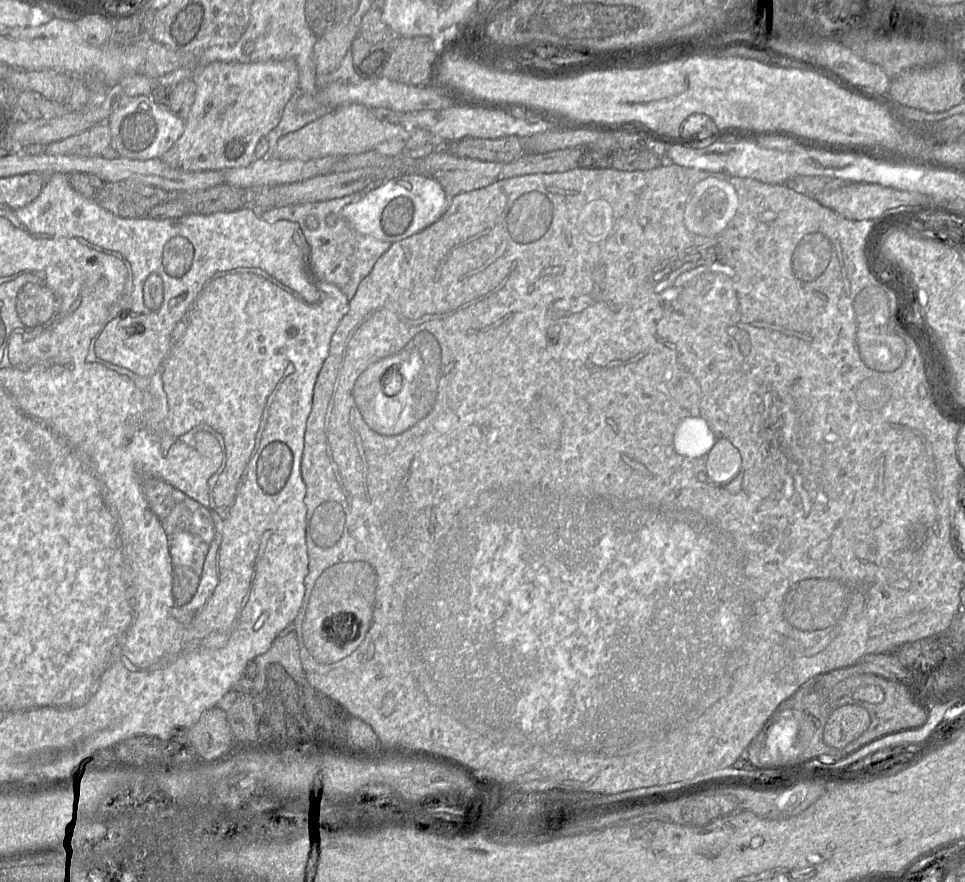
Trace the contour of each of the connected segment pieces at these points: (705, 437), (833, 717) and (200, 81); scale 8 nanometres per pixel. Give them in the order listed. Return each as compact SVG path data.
M686 418L679 424L674 441L680 455L697 458L707 455L716 439L706 420Z
M847 704L835 709L827 720L823 741L835 749L842 749L863 734L870 725L870 715L859 705Z
M293 59L257 63L212 62L197 67L190 77L196 84L195 101L185 121L182 136L160 158L167 166L182 171L221 171L249 166L261 138L280 122L283 111L297 90L299 69Z

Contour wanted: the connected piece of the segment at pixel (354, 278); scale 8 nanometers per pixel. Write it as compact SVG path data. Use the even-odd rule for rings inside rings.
M377 180L367 185L361 191L342 198L282 208L271 208L259 213L259 215L261 219L270 223L285 220L298 224L310 246L309 268L311 272L317 280L337 286L351 300L360 282L370 274L376 261L390 248L392 243L357 232L343 217L342 209L346 205L358 201L366 193L378 188L386 181ZM309 215L316 218L318 222L316 229L309 229L305 226L305 219Z

